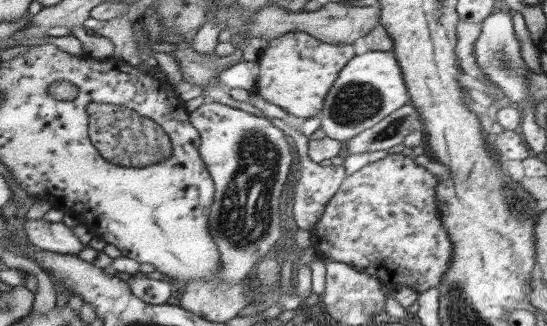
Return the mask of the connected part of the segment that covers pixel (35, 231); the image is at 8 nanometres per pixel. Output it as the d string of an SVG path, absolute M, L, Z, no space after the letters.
M43 218L26 220L24 231L28 242L43 250L78 256L86 246L62 222L52 223Z

